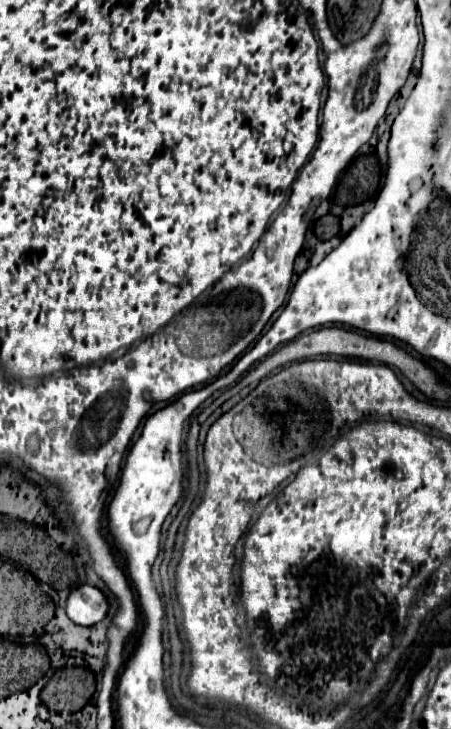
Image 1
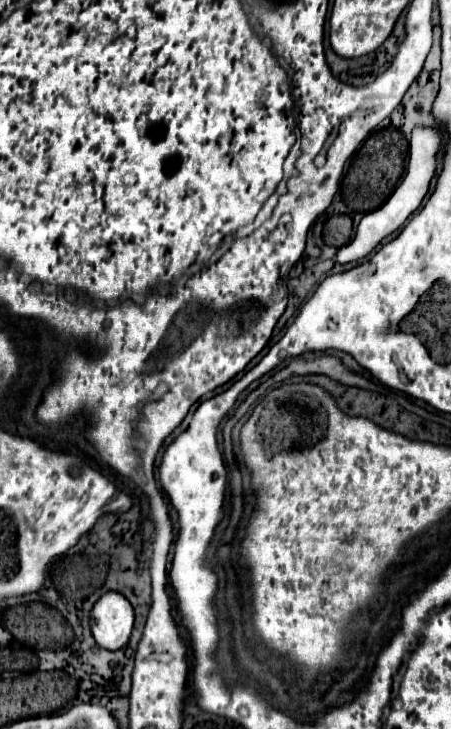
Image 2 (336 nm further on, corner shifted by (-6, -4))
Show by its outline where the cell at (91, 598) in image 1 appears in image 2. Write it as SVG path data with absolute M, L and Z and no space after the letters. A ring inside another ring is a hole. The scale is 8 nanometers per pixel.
M107 591L91 609L91 633L99 647L121 649L133 629L133 607L117 591Z

